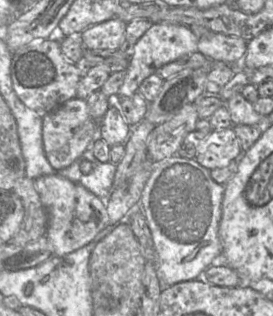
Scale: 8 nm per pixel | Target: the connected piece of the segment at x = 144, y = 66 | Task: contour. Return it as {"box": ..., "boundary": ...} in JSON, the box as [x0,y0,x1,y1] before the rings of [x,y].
{"box":[118,22,199,97],"boundary":[[[154,22],[149,29],[138,39],[133,48],[133,54],[126,69],[126,76],[119,88],[118,97],[130,96],[137,92],[144,79],[163,65],[180,57],[197,51],[199,37],[194,31],[183,24]]]}

